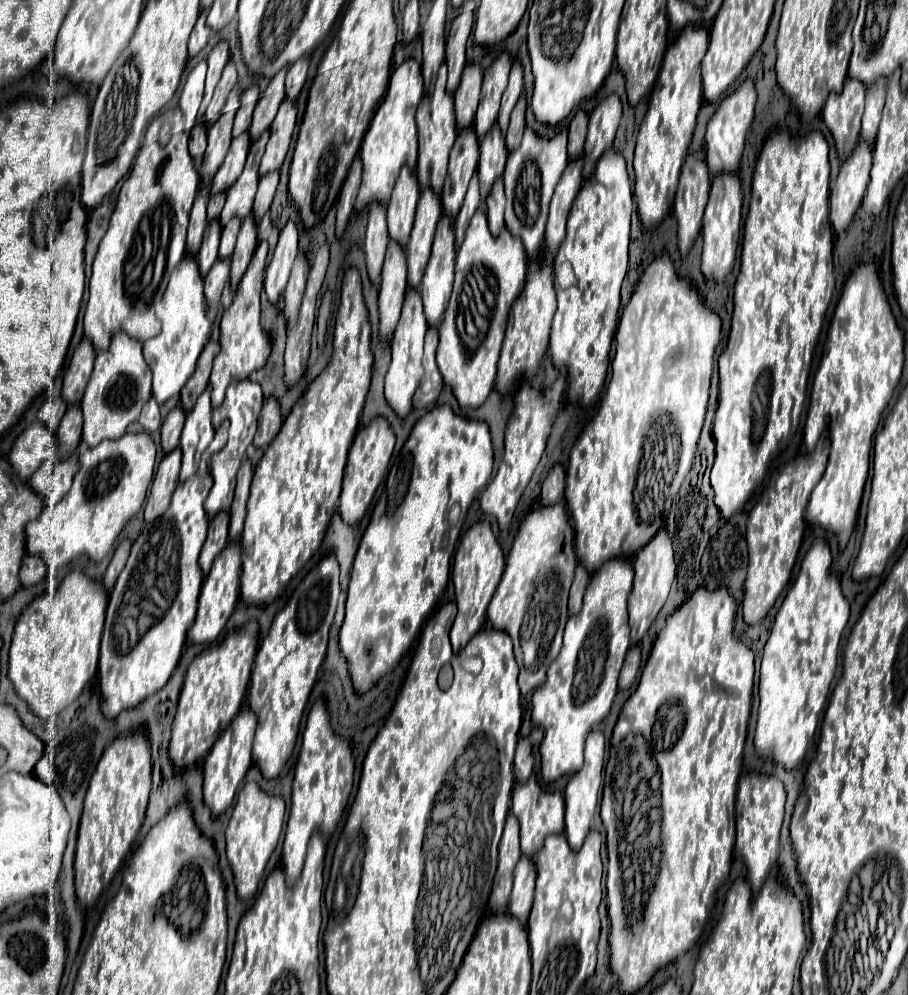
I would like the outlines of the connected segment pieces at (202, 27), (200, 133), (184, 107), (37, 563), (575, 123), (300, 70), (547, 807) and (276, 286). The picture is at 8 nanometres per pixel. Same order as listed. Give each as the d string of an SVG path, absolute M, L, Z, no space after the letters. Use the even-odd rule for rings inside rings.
M207 11L201 13L201 17L197 19L197 25L191 33L191 39L189 39L189 57L195 57L209 41L209 27L205 25L205 19L207 19Z
M197 123L197 125L193 127L193 131L191 131L191 139L189 139L189 151L191 151L191 157L193 157L195 161L201 161L205 147L207 147L207 129L205 129L201 123Z
M199 61L197 67L189 73L185 87L181 91L179 97L179 107L185 113L185 131L191 131L191 127L195 125L195 117L197 117L197 109L201 105L203 99L203 87L205 87L205 73L207 73L207 63Z
M25 557L19 577L21 577L23 587L31 587L31 585L37 585L39 581L43 581L45 579L45 563L41 561L41 557Z
M577 111L569 123L569 159L577 159L583 151L587 137L587 115L585 111Z
M305 57L291 65L291 69L287 73L287 99L291 99L291 101L297 99L303 83L305 83L305 77L307 77L307 67L309 67L309 61Z
M535 777L525 785L513 787L511 797L511 811L521 823L521 851L527 857L533 857L545 843L545 837L549 833L563 833L565 829L565 803L561 791L543 791Z
M289 221L279 235L273 259L265 269L265 291L271 305L275 305L281 293L285 291L295 257L297 257L297 227L293 221Z

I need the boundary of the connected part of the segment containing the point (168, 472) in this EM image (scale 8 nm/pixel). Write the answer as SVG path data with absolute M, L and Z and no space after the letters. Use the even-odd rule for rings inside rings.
M175 449L163 457L157 467L151 491L145 503L145 521L157 519L171 503L171 495L179 485L179 467L181 467L181 451Z

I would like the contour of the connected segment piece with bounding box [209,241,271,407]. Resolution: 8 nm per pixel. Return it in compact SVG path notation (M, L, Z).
M259 243L241 283L239 289L233 297L233 303L223 311L221 317L221 351L215 357L209 387L211 391L211 405L219 407L221 401L225 399L225 389L229 387L231 381L241 381L247 379L251 371L263 367L267 363L267 357L271 353L271 341L269 335L263 331L259 319L261 319L261 307L259 307L259 295L263 289L263 269L265 269L265 257L267 257L267 243Z

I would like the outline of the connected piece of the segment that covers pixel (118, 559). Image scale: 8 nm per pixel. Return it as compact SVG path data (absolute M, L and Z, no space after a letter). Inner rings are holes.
M123 539L121 545L117 547L117 551L115 551L111 563L109 563L109 567L107 567L105 577L103 577L103 585L105 585L107 591L113 589L113 585L115 585L115 581L117 581L119 573L123 571L125 563L127 563L127 557L129 557L129 551L131 551L131 541L129 541L129 539Z

